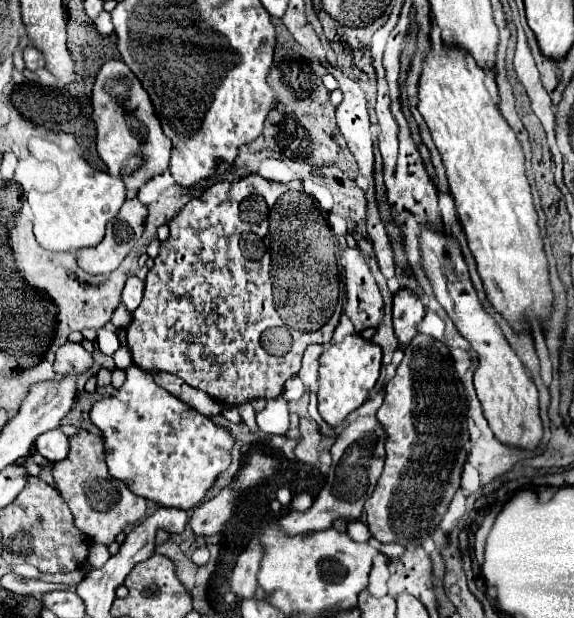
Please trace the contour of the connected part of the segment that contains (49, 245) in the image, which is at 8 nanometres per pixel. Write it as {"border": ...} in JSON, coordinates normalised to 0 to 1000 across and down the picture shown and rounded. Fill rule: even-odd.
{"border":[[[103,239],[89,249],[103,269],[103,298],[85,307],[54,307],[47,327],[57,343],[57,369],[64,392],[92,408],[124,408],[148,398],[169,398],[183,382],[183,366],[197,356],[218,327],[218,298],[211,288],[190,278],[166,275],[134,246],[106,246]]]}

